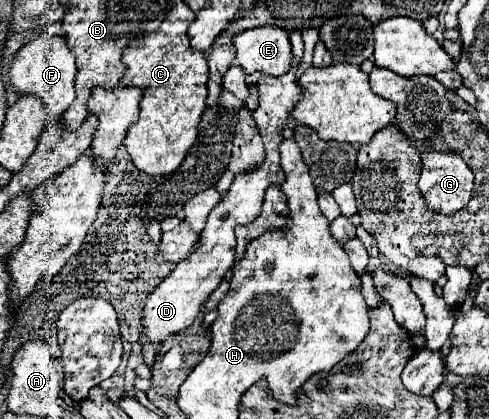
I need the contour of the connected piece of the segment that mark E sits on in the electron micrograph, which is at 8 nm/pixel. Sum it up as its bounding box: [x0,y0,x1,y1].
[233,27,291,75]

